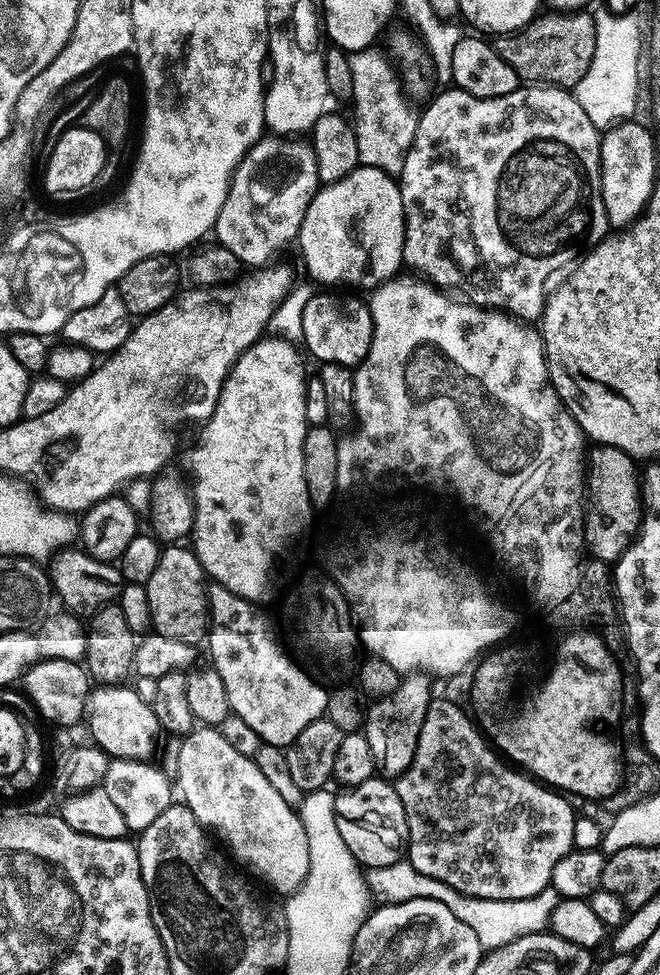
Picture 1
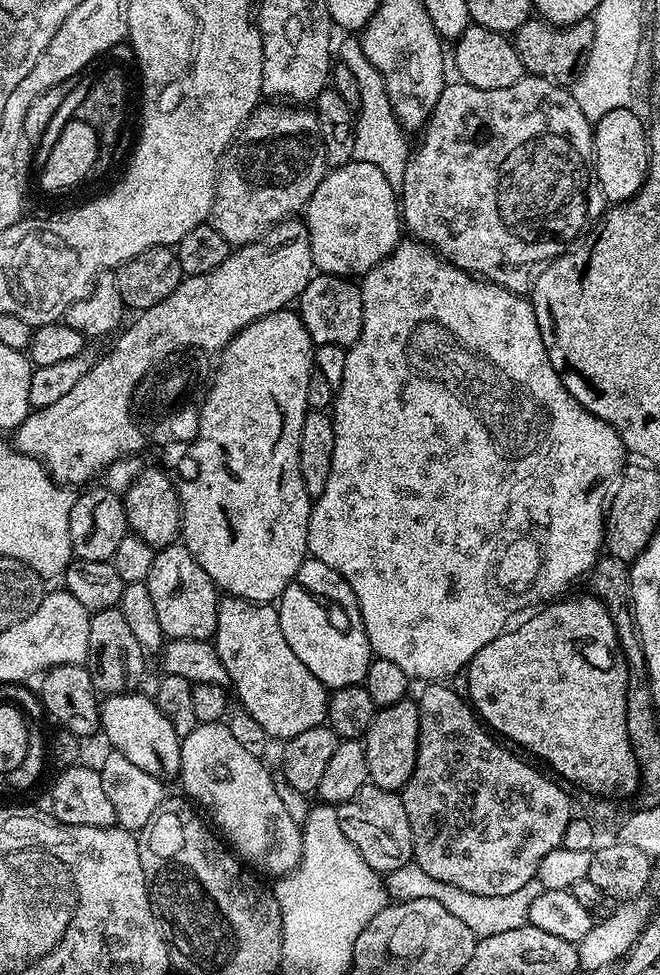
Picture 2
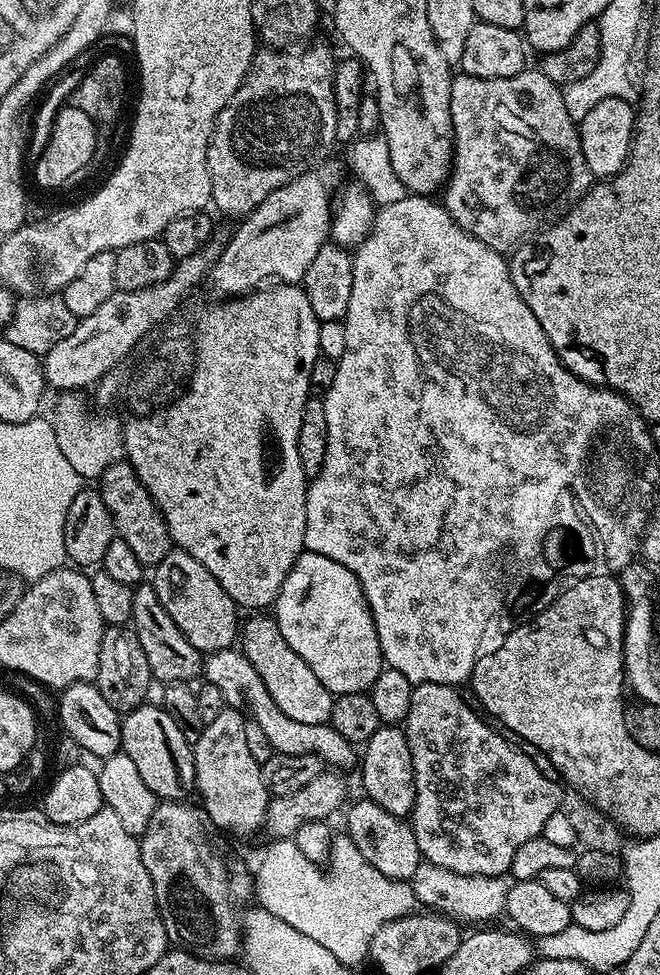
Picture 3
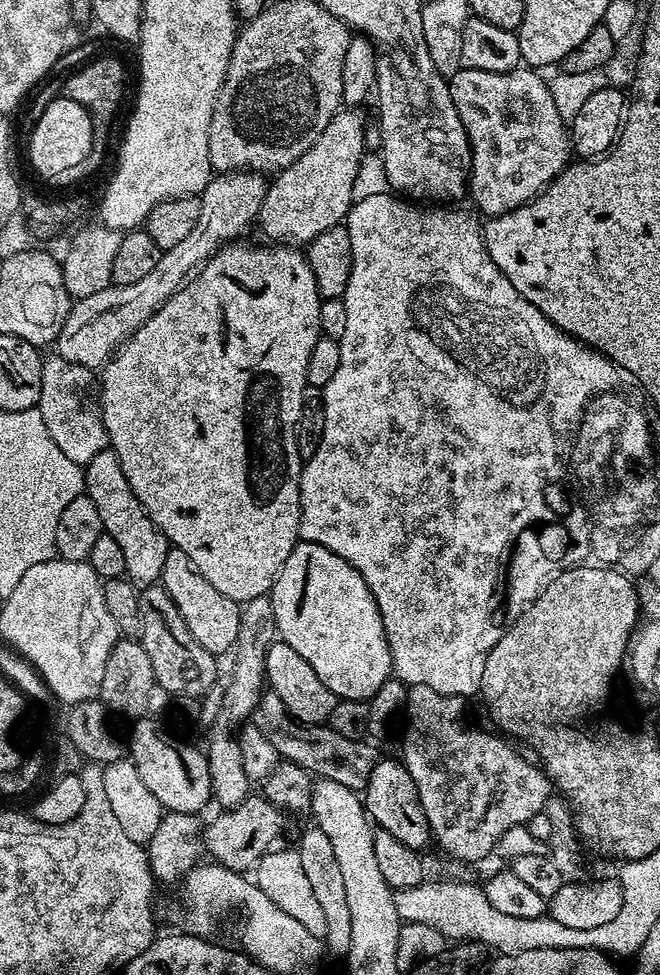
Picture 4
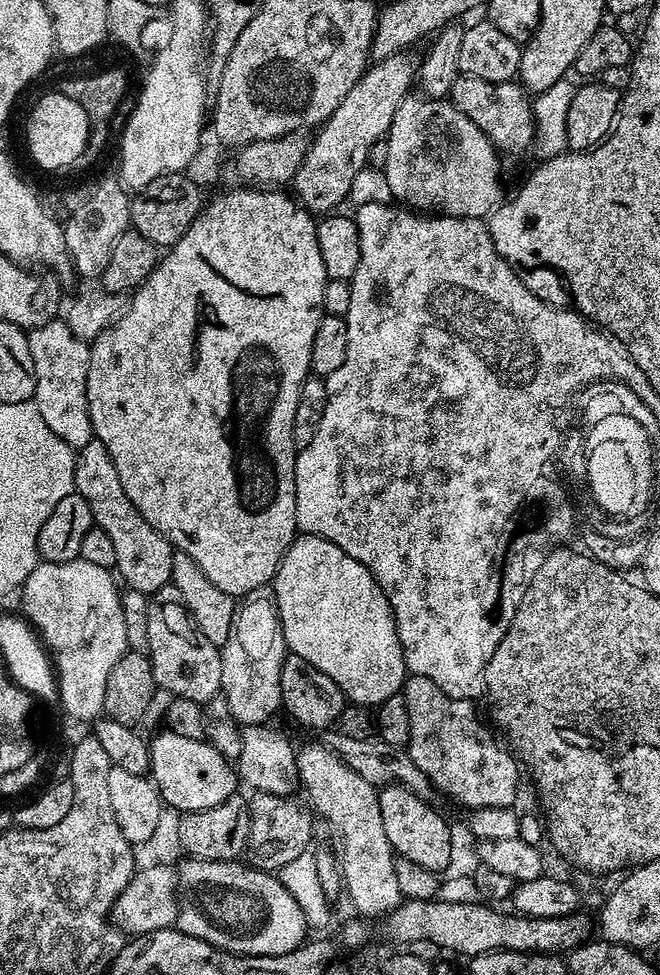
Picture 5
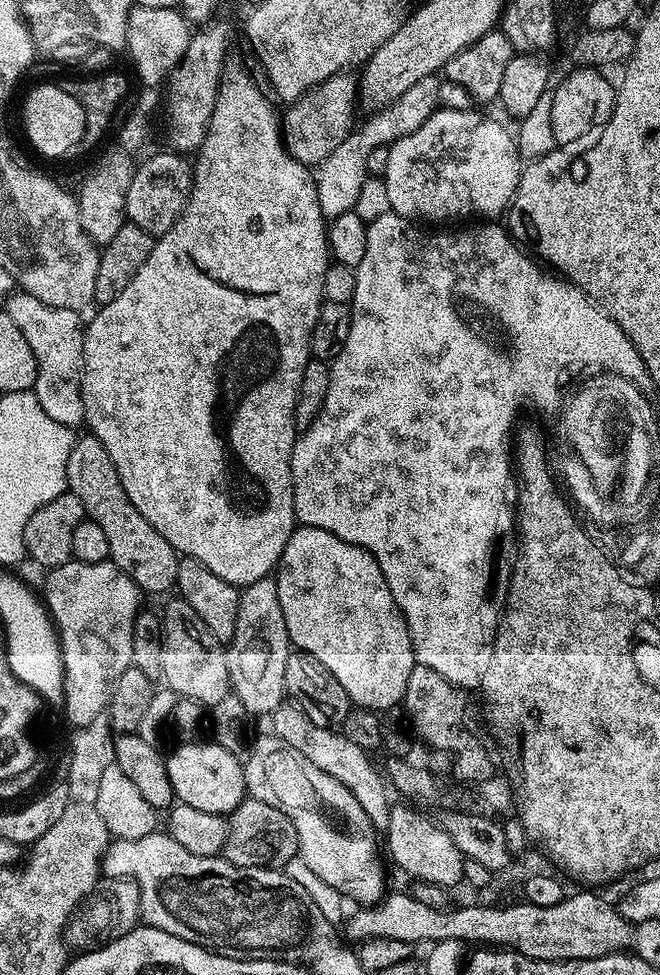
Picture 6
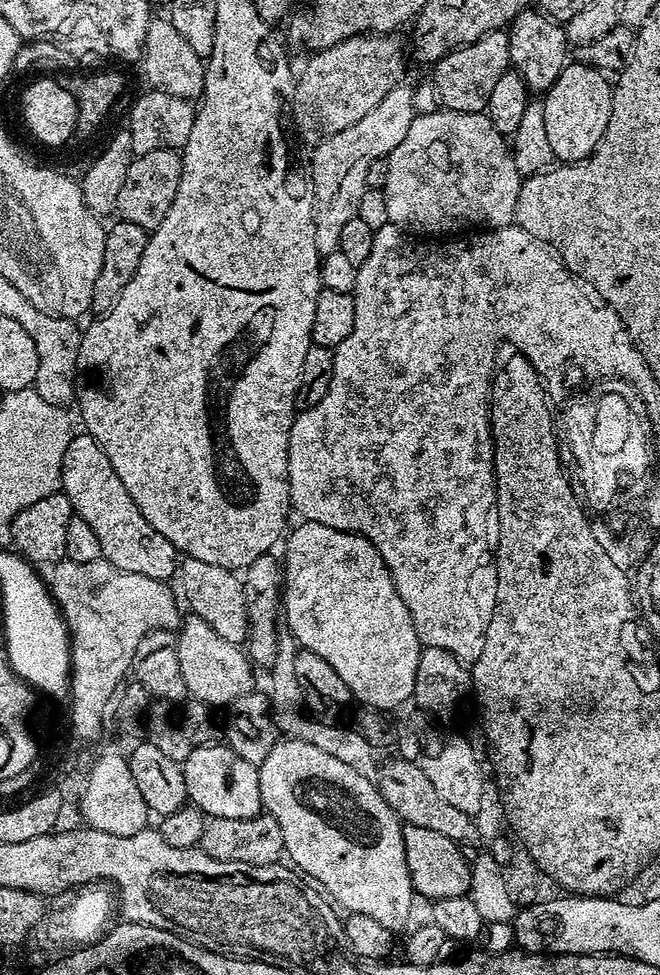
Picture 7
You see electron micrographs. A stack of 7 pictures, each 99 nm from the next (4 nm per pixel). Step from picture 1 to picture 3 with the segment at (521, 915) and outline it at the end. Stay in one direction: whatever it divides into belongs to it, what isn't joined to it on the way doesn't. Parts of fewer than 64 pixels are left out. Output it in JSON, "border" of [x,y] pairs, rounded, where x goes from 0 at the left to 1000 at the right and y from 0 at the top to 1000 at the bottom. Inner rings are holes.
{"border":[[[639,884],[633,892],[627,892],[623,904],[624,912],[632,924],[647,932],[662,933],[665,936],[689,942],[692,945],[703,944],[733,944],[727,946],[745,946],[764,934],[767,917],[773,910],[773,903],[768,897],[761,898],[708,898],[706,896],[688,896],[688,892],[670,892],[670,888],[658,888],[647,884]]]}

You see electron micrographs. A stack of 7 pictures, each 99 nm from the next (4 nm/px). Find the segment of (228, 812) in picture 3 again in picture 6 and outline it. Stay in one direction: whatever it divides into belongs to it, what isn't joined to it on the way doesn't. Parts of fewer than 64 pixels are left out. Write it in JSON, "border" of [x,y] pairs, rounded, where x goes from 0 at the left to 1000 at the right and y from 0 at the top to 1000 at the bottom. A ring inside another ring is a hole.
{"border":[[[411,590],[398,591],[383,599],[368,600],[355,650],[344,657],[342,668],[350,713],[361,715],[383,735],[405,735],[432,721],[430,696],[439,657],[433,634],[427,630],[427,617],[421,617],[421,601]]]}

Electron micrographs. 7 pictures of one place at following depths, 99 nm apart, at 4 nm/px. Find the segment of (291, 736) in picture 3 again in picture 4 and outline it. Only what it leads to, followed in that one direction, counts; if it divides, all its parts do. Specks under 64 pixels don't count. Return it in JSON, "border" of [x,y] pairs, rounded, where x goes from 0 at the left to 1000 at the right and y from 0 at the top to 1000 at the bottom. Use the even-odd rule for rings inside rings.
{"border":[[[411,708],[394,711],[394,719],[382,729],[379,741],[397,749],[397,754],[409,760],[409,765],[415,765],[426,781],[458,786],[483,799],[514,802],[541,814],[550,813],[552,807],[561,802],[561,790],[567,790],[573,778],[568,762],[556,758],[518,757],[518,753],[491,743],[456,743],[453,738],[444,738],[427,716]]]}

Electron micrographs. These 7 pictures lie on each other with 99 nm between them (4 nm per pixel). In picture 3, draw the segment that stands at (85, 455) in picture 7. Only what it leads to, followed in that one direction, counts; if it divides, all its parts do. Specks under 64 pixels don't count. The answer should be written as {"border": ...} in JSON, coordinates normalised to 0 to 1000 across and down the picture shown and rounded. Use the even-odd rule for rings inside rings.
{"border":[[[182,471],[168,476],[148,491],[148,504],[155,515],[167,523],[167,531],[176,541],[176,549],[185,556],[192,556],[197,564],[220,581],[235,581],[252,572],[252,568],[264,561],[261,549],[221,498],[209,490],[192,471]]]}

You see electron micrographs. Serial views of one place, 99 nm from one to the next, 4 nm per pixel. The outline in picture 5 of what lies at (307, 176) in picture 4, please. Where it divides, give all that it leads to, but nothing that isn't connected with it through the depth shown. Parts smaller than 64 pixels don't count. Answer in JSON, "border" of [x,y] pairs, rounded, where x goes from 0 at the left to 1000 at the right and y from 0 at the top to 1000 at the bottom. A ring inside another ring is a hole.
{"border":[[[611,51],[583,62],[559,65],[542,84],[536,84],[530,96],[512,105],[512,113],[483,128],[480,139],[471,141],[458,170],[439,187],[441,192],[448,192],[445,201],[456,213],[465,213],[474,219],[497,219],[527,205],[536,181],[558,167],[561,150],[586,141],[597,117],[603,117],[603,109],[620,97],[623,90],[618,89],[623,86],[626,89],[632,81],[633,62],[623,55],[623,52]]]}

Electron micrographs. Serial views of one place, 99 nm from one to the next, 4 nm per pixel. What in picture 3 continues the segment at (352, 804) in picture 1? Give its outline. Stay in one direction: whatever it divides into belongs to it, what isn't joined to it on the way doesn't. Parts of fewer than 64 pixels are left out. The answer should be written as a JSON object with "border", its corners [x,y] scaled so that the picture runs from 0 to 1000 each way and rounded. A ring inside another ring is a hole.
{"border":[[[556,818],[529,828],[527,849],[524,855],[542,868],[548,880],[567,888],[567,892],[579,892],[585,901],[592,903],[623,904],[627,892],[639,885],[639,879],[633,872],[633,859],[627,859],[627,851],[617,840],[591,835],[588,831],[579,831],[568,823]]]}

